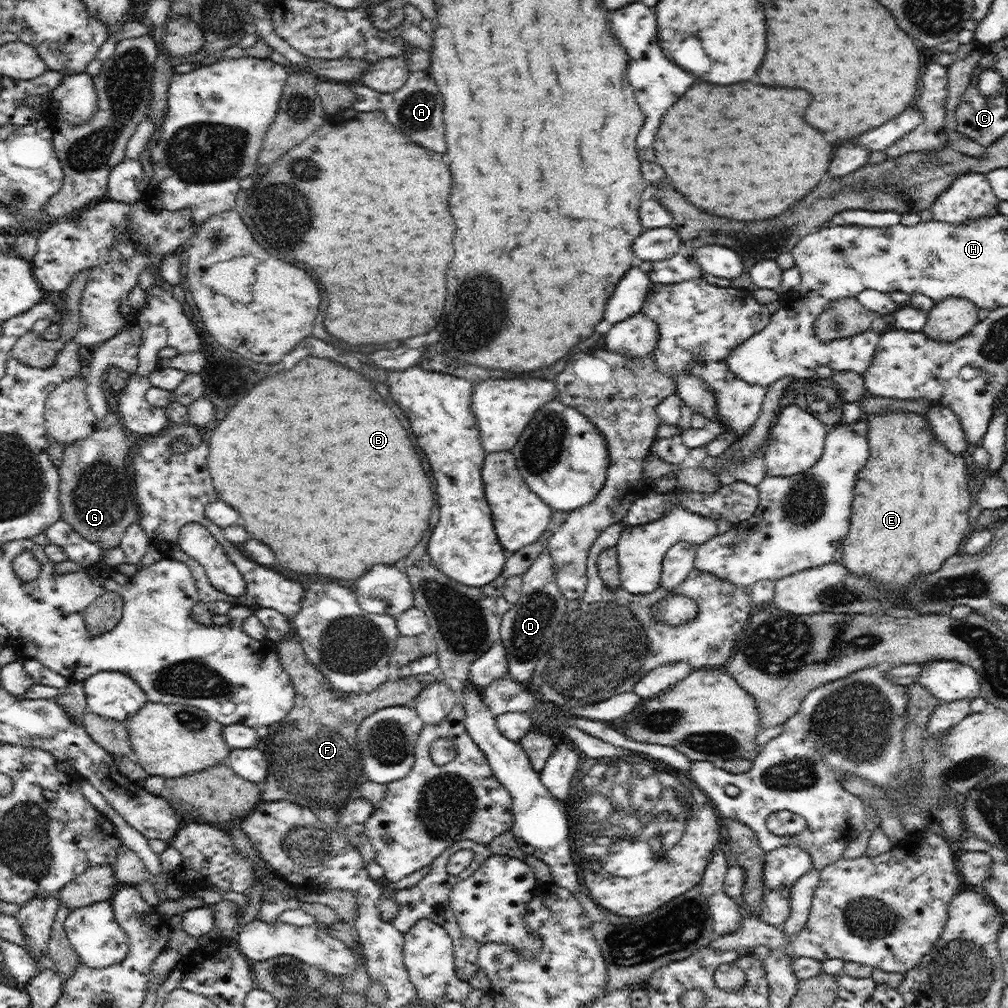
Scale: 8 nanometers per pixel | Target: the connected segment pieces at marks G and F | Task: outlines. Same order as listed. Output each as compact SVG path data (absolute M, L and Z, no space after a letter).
M110 394L111 400L108 402L109 411L104 419L100 423L96 424L95 429L88 435L88 438L82 438L74 444L68 445L65 448L65 453L61 462L58 462L59 467L59 503L60 503L60 512L61 519L68 522L73 526L73 529L80 535L82 535L86 540L90 542L95 542L100 546L102 550L114 548L119 546L121 543L122 537L126 532L126 529L135 522L139 522L139 502L136 494L136 486L134 482L134 472L132 472L132 453L134 453L134 444L135 444L135 435L129 431L123 423L123 420L119 417L119 414L116 410L116 404L112 400L112 395Z
M289 635L281 639L277 643L277 653L282 669L290 676L294 686L295 704L286 718L268 728L268 738L264 740L264 744L266 744L266 752L270 754L270 760L268 760L270 768L268 768L266 782L260 786L260 798L266 802L290 800L294 804L310 808L315 813L318 808L334 808L340 812L340 808L346 806L348 798L350 802L359 798L359 787L368 781L364 776L361 754L356 742L356 731L362 722L374 712L390 706L411 706L413 700L422 693L422 689L430 686L430 683L441 681L440 675L433 672L402 679L395 676L392 680L382 683L376 691L370 691L366 695L344 695L336 691L330 681L308 660L297 637Z

